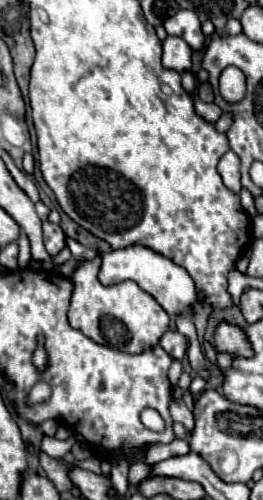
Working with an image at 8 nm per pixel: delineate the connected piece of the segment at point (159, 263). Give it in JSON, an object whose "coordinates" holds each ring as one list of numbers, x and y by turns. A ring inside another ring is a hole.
{"coordinates":[[67,239,67,245,73,253,73,259,83,263,87,259,95,259,101,257,101,267,99,267,99,281,103,285,115,285,121,281,135,281,143,291,147,291,149,295,153,295,157,299,157,303,171,315,183,315,187,311,193,309,193,303,197,299,197,291,193,285,193,279,189,277,187,271,183,271,183,267,171,263,171,259,151,251,149,247,139,247,139,245,131,245,131,247,123,247,123,249,113,249,113,251,103,251,97,253,93,249,83,247,81,243,77,243,75,239]]}

